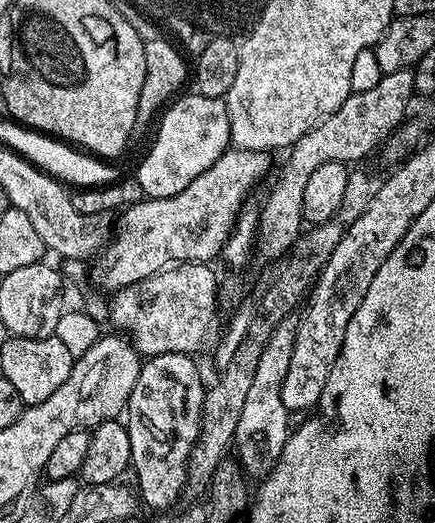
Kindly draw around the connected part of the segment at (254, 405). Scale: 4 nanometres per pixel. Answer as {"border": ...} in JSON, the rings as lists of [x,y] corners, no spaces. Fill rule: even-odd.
{"border":[[[291,315],[285,317],[280,327],[272,331],[272,337],[268,339],[268,347],[264,347],[264,352],[258,360],[256,376],[252,378],[248,396],[244,398],[244,407],[240,411],[240,423],[236,423],[232,449],[233,452],[238,452],[236,461],[241,466],[243,474],[250,479],[252,477],[264,479],[273,471],[292,429],[289,421],[291,418],[284,407],[282,388],[284,375],[288,375],[288,363],[292,361],[292,347],[296,341],[297,330],[298,317]]]}

